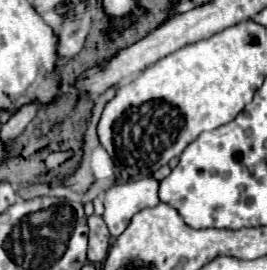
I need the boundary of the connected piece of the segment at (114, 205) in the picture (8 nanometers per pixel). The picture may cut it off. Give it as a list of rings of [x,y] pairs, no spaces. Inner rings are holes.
[[[142,178],[136,182],[112,186],[104,194],[104,222],[110,234],[114,238],[120,236],[134,214],[156,206],[158,202],[158,182],[154,178]]]

